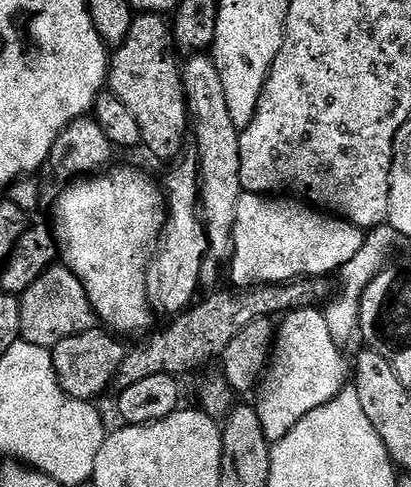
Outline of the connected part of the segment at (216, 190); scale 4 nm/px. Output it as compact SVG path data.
M194 54L181 65L182 85L186 91L186 107L192 121L192 140L198 143L198 179L200 181L200 211L206 225L206 242L209 255L202 267L202 284L214 284L218 280L218 260L225 261L232 251L236 206L242 197L240 182L240 130L228 114L228 97L224 94L224 82L220 82L220 70L210 54Z

